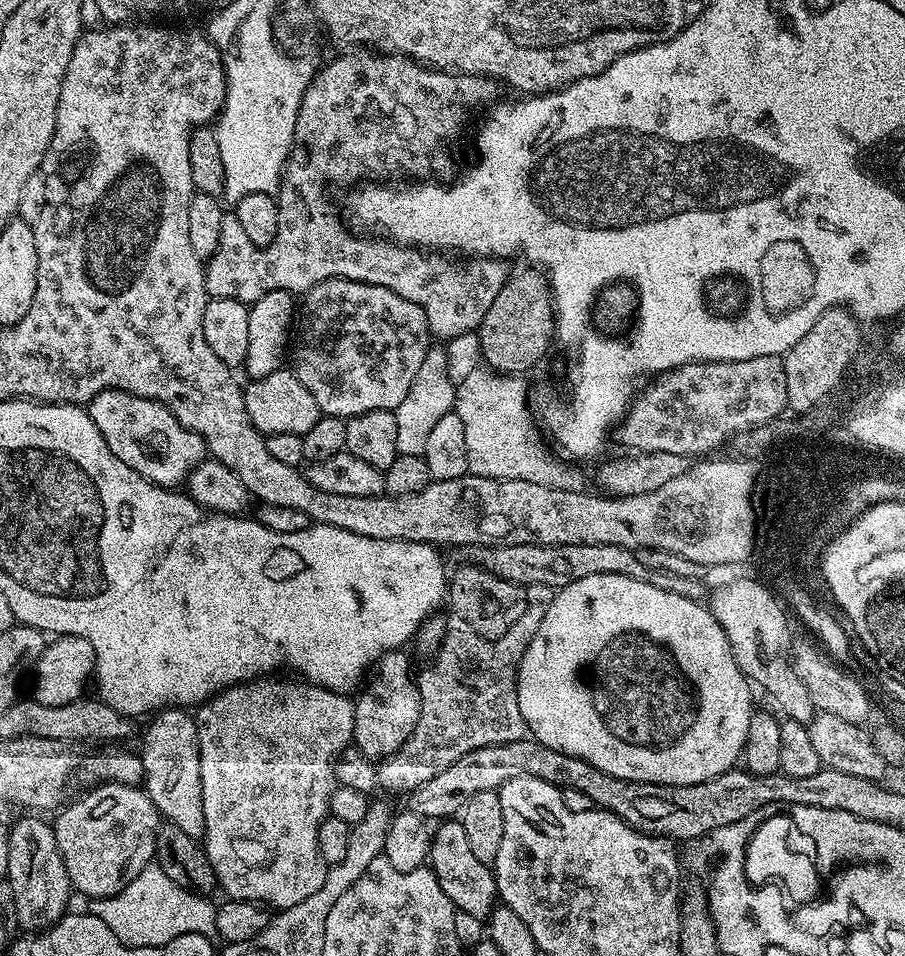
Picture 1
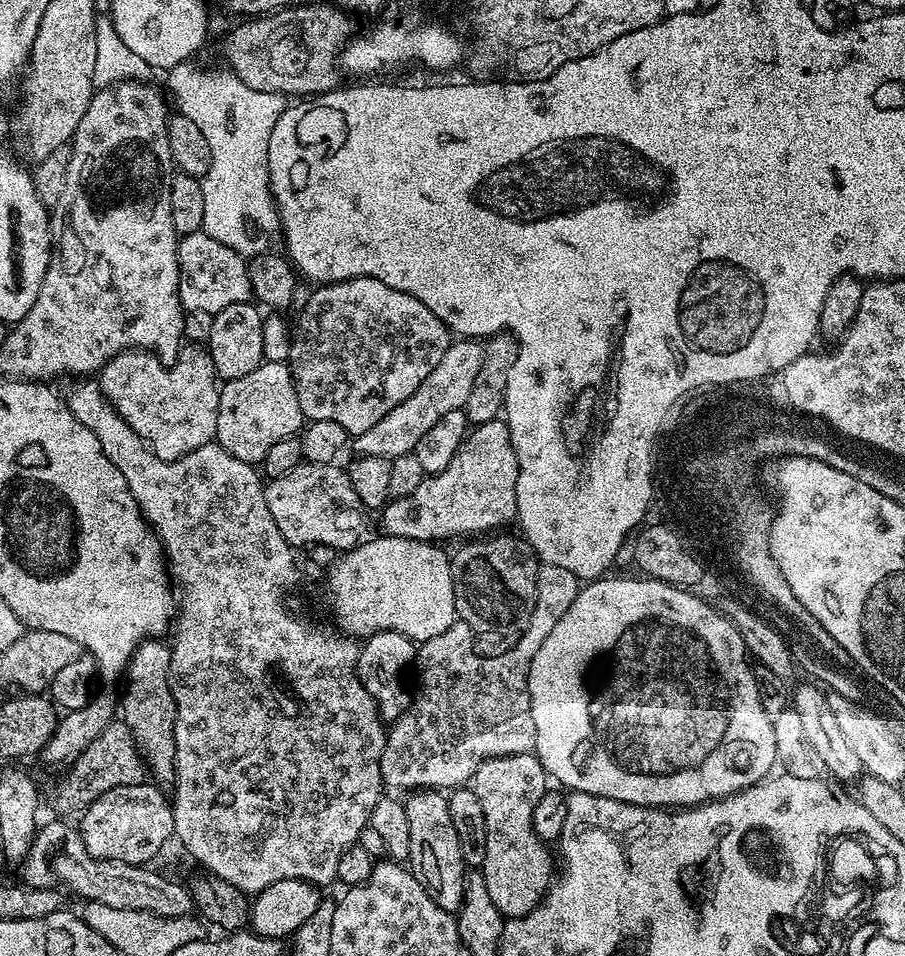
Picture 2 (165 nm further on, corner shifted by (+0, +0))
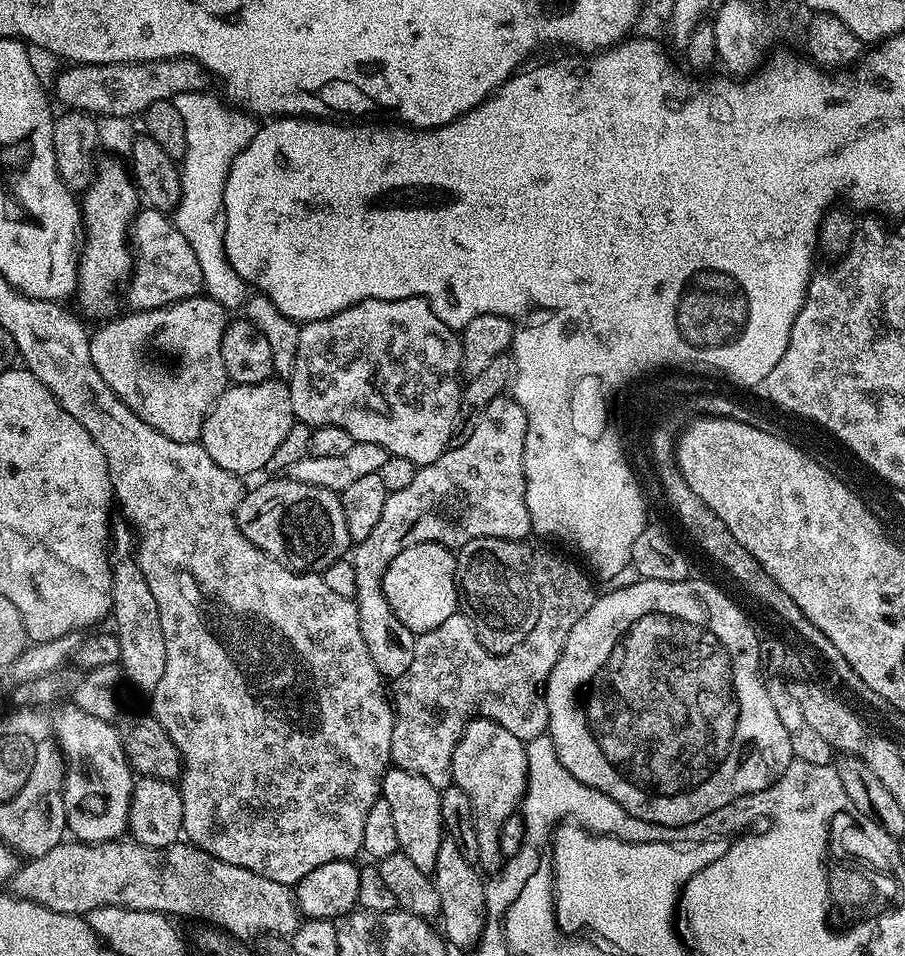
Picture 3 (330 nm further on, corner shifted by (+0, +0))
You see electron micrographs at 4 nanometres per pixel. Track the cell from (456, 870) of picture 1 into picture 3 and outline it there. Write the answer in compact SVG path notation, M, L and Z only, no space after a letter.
M392 766L384 773L380 794L390 806L394 830L398 833L399 851L406 854L406 858L410 858L410 862L414 862L418 870L430 874L434 870L434 862L438 860L438 846L442 846L442 842L446 839L440 789L426 782L426 778L418 778L418 774L410 774L406 770Z

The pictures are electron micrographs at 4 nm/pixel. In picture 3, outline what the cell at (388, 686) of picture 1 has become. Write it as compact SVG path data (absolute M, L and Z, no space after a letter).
M511 395L494 398L480 412L474 434L462 446L449 447L434 462L417 467L410 486L389 492L386 506L382 506L382 518L378 518L373 532L355 545L350 559L354 578L358 578L355 598L358 627L362 629L366 650L370 650L370 658L385 681L394 682L406 674L416 645L417 633L398 622L398 614L390 610L390 602L386 602L382 590L386 566L402 550L419 544L459 546L474 538L529 539L532 523L526 506L524 477L527 429L526 414Z

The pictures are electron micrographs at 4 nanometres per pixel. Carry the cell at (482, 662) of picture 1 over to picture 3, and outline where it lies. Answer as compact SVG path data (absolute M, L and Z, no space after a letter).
M537 551L533 555L531 565L538 601L538 622L534 622L534 630L526 634L522 643L509 652L487 652L472 629L471 622L462 614L446 618L442 626L434 626L434 630L417 635L410 667L406 669L406 674L394 681L393 688L396 689L391 689L390 692L396 717L390 742L391 763L395 767L410 774L418 774L418 778L426 778L426 782L430 782L435 788L447 788L452 784L454 746L460 741L470 720L493 720L498 722L498 726L506 726L506 730L510 730L514 738L525 742L547 733L548 704L544 700L542 689L547 685L548 675L554 670L566 646L566 638L570 638L570 630L574 630L578 618L582 618L582 614L590 610L594 599L592 584L588 581L589 573L575 559L572 560L567 560L556 552Z

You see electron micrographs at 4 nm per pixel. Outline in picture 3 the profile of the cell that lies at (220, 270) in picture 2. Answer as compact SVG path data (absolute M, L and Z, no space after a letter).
M141 207L132 220L130 247L132 270L126 280L129 304L127 307L129 309L145 312L151 308L166 308L170 304L178 303L179 300L201 295L204 279L202 278L202 268L198 266L198 258L194 258L194 250L190 250L190 242L186 242L186 238L182 238L175 223L165 213L159 212L157 208Z

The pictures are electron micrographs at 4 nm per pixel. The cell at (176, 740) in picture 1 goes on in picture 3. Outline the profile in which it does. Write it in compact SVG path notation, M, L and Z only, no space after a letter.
M117 519L110 528L110 547L108 560L112 564L112 611L111 619L116 619L114 631L118 638L118 646L122 646L119 665L122 676L144 694L150 694L154 686L158 686L158 678L162 678L162 670L166 670L166 637L162 634L162 614L158 614L158 602L154 602L154 593L146 586L146 578L136 561L136 537L131 524L127 520Z

